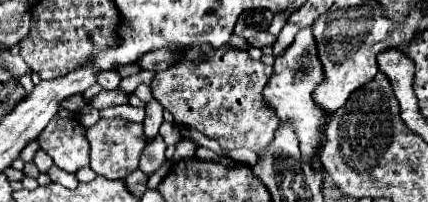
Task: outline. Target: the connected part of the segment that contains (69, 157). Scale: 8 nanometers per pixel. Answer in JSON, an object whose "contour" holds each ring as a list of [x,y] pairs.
{"contour":[[[54,116],[50,120],[50,124],[44,128],[44,132],[38,136],[38,144],[40,148],[52,156],[54,164],[70,174],[76,174],[82,166],[88,166],[90,158],[88,158],[88,152],[90,152],[90,144],[86,140],[86,128],[80,124],[80,120],[76,116],[72,118],[60,118],[60,116]]]}

